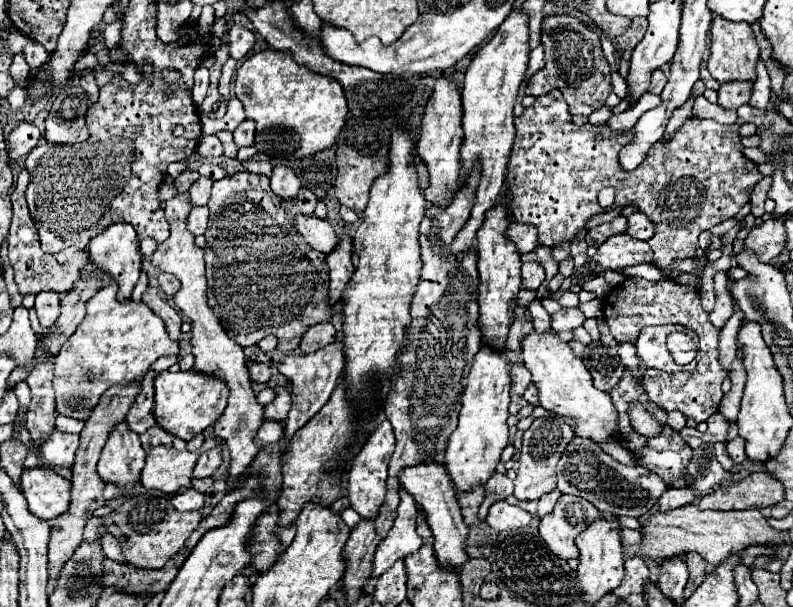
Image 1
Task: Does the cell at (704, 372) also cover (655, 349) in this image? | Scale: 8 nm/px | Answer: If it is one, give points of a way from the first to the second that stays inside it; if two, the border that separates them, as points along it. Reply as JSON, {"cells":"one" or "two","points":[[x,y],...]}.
{"cells":"two","points":[[645,371],[647,369],[658,369],[667,372],[668,374],[674,374],[681,371],[693,371],[693,369],[697,367],[699,361]]}

